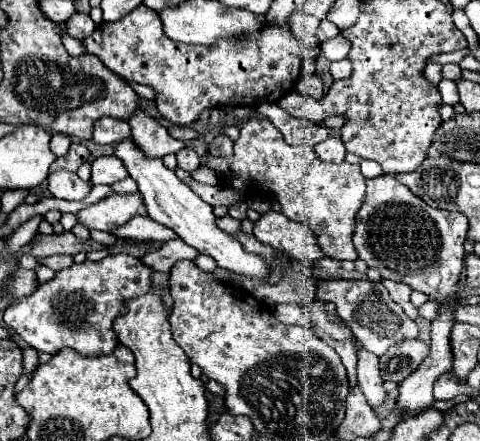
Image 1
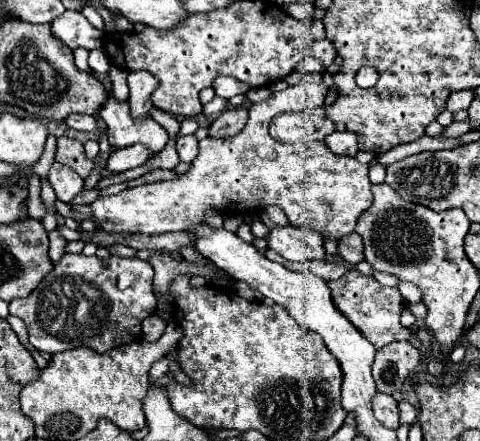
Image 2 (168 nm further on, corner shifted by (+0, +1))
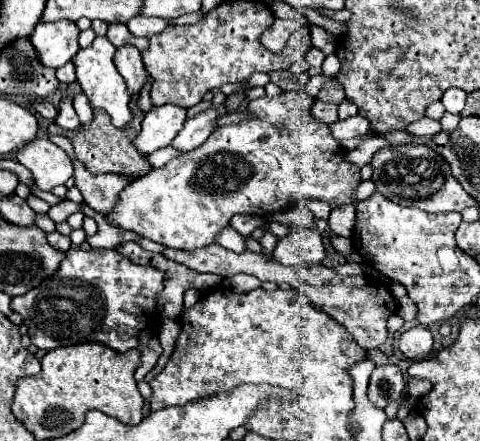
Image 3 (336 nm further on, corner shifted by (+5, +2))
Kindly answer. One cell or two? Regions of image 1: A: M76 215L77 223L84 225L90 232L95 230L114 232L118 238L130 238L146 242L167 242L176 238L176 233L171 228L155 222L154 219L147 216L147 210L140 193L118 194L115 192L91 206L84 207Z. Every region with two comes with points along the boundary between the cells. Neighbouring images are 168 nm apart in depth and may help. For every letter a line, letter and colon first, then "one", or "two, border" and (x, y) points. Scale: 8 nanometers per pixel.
A: two, border (146, 215), (133, 216), (114, 232)

